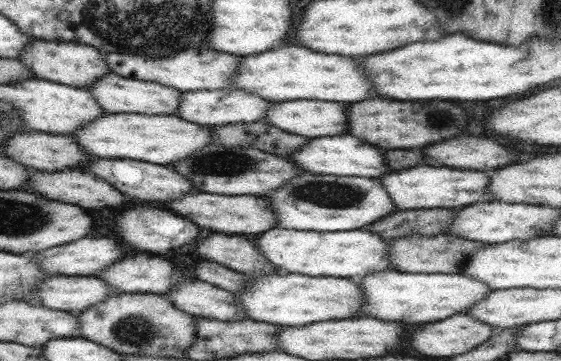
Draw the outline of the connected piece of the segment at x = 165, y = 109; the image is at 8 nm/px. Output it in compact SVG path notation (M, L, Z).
M108 72L103 78L96 79L96 83L86 88L99 102L104 113L136 113L143 115L172 115L180 108L180 95L184 92L176 88L168 88L167 85L158 84L150 80L132 80L128 77L116 76Z

